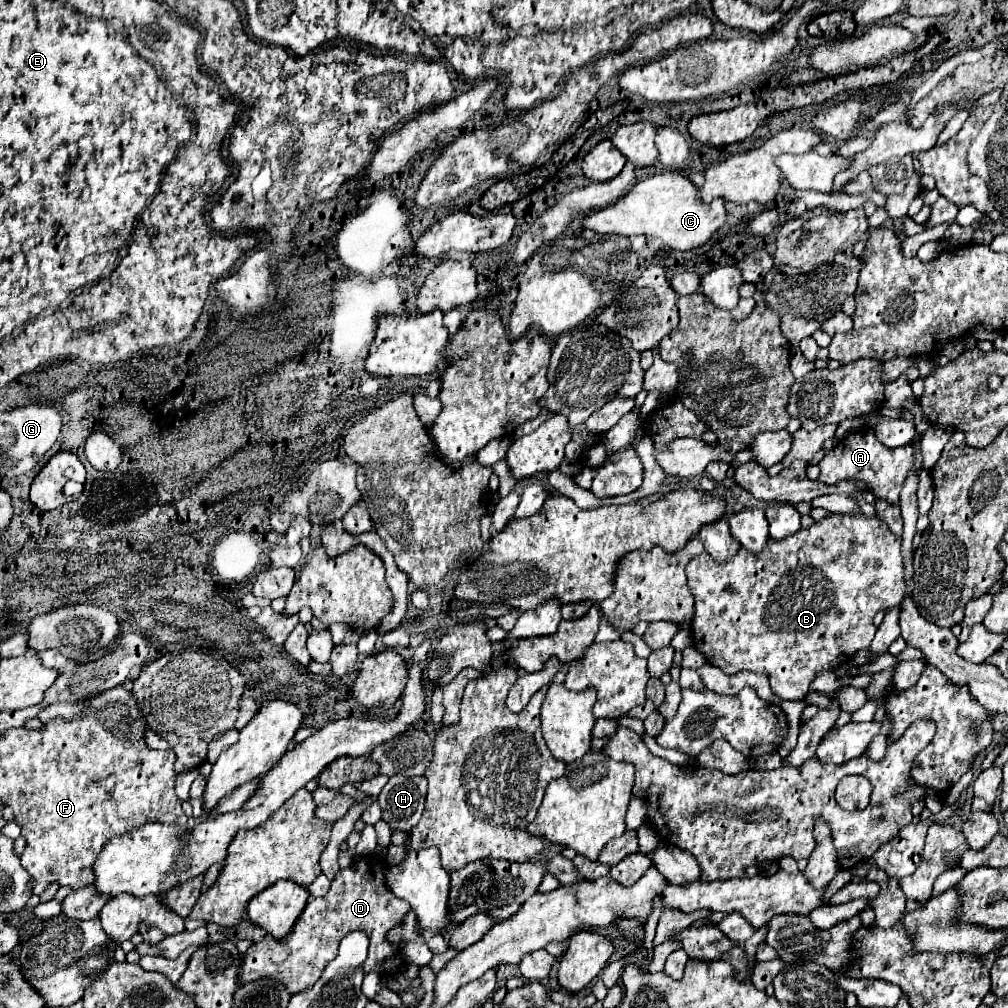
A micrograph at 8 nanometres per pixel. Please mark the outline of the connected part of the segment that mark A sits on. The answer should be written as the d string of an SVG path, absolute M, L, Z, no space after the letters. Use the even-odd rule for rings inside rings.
M860 429L856 433L846 435L826 457L820 461L820 481L826 485L834 485L844 479L860 479L866 481L876 497L890 497L890 503L898 503L900 489L908 477L908 469L912 467L912 445L902 447L886 447L882 445L874 429Z

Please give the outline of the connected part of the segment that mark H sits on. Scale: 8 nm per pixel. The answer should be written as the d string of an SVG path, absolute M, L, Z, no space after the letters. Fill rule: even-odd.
M394 775L384 785L378 805L382 807L382 819L400 831L412 829L424 811L426 777Z

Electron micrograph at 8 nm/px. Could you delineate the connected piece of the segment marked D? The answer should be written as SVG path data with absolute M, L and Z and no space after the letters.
M374 853L358 857L348 869L340 869L330 891L320 899L310 899L290 935L284 939L266 935L244 953L244 963L240 965L240 983L244 985L260 977L274 977L280 979L292 995L306 991L320 979L326 963L336 957L340 939L352 931L366 931L370 935L370 953L364 963L364 973L378 971L388 979L404 973L406 961L404 955L398 953L400 945L390 945L386 941L386 933L402 921L410 907L392 895L384 879L384 869L386 861Z

